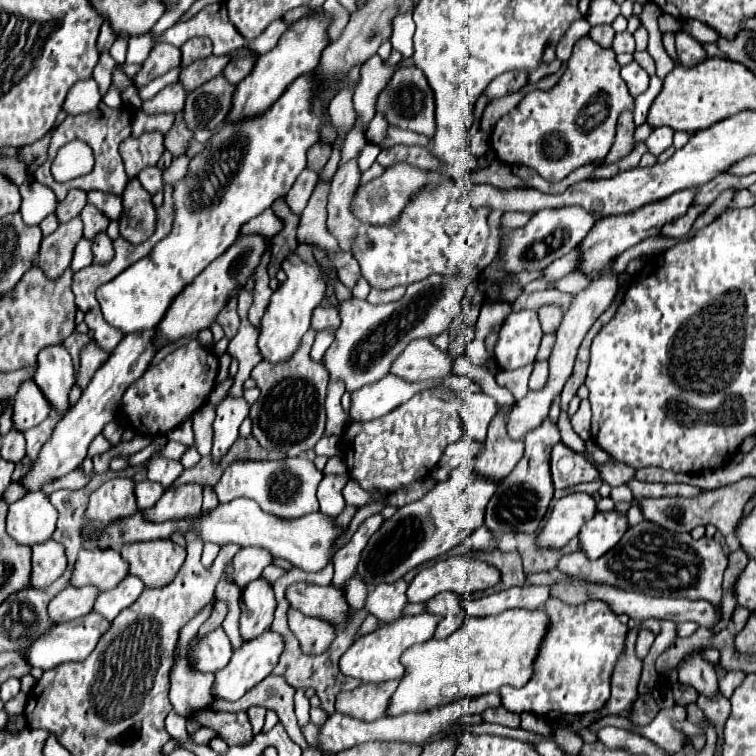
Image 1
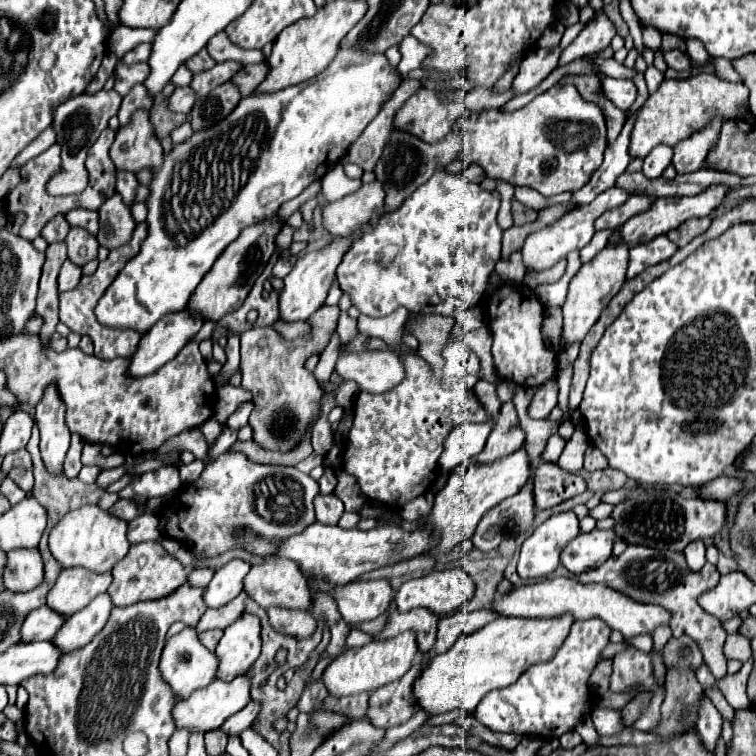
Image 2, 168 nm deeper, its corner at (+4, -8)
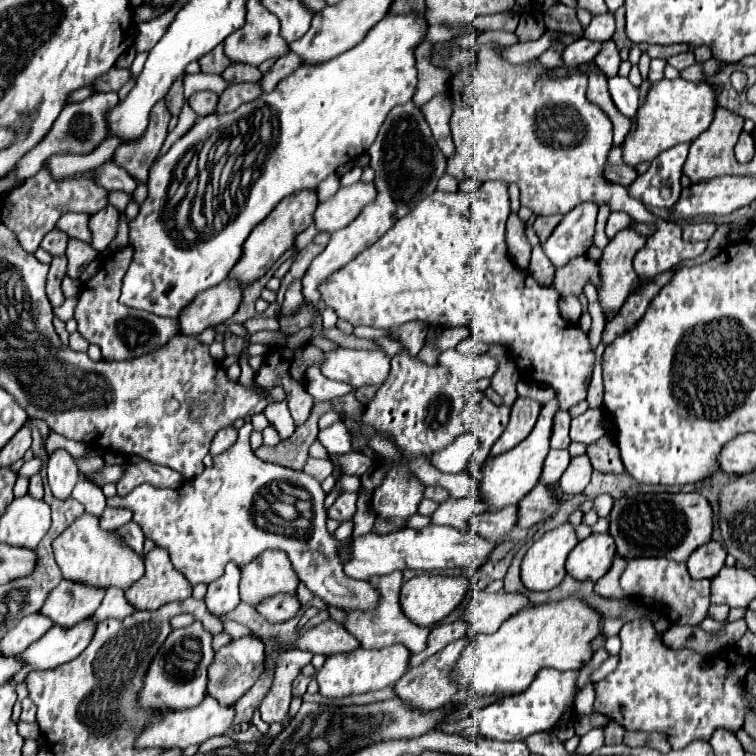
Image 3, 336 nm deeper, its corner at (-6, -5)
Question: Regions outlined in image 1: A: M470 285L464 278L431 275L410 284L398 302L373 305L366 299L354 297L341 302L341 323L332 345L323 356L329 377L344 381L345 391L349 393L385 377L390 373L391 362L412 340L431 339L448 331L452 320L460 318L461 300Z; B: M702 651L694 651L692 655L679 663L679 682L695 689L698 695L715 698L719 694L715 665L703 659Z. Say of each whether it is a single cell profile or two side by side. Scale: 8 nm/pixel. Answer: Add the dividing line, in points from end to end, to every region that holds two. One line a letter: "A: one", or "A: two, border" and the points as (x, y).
A: one
B: one

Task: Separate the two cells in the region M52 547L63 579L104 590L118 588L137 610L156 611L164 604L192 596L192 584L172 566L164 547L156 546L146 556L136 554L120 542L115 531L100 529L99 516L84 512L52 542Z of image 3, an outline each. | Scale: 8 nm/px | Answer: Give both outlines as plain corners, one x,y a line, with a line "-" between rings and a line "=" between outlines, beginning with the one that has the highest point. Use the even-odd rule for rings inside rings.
83,513
52,542
54,558
62,578
81,583
82,586
99,589
118,588
126,592
145,572
145,563
141,554
131,551
120,542
115,531
104,531
99,526
99,516
=
156,546
143,556
144,576
125,592
125,597
137,610
156,611
164,604
189,599
192,584
172,566
164,547

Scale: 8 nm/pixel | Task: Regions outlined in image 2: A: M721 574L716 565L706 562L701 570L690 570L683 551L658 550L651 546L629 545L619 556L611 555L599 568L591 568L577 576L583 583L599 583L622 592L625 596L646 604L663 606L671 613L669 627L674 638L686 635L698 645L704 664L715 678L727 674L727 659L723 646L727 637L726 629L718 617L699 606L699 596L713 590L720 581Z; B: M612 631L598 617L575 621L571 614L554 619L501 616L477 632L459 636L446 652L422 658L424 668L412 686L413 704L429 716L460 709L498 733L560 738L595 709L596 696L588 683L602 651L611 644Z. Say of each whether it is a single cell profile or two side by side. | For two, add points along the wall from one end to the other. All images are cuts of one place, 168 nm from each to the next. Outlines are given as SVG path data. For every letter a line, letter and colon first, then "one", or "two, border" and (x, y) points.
A: one
B: two, border (575, 621), (552, 657), (542, 663), (530, 665), (512, 683), (491, 690), (472, 714)

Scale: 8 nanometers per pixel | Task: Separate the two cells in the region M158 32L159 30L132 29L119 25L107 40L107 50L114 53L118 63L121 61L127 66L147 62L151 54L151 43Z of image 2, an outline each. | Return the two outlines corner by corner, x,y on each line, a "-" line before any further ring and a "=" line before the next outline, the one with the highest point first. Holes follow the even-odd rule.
119,25
112,31
112,35
107,40
107,50
112,51
118,63
121,58
142,43
152,43
159,30
153,29
132,29
128,26
=
142,43
129,50
122,58
121,62
127,66
137,64
138,62
147,62
151,54
151,43

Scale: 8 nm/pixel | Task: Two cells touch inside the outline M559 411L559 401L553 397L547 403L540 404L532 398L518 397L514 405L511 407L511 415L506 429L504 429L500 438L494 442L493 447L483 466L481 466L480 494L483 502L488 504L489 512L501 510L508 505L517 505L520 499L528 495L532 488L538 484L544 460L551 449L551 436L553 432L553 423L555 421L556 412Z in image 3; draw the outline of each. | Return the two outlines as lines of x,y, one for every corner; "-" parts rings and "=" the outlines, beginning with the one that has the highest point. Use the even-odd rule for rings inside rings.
518,397
511,407
508,426
500,435
500,438
494,442
489,456
496,457
496,455
506,453
506,451
521,443
523,439
526,439
534,429
540,410
540,402
536,402
532,398
=
555,397
547,403
541,404
538,420
536,420
530,435
506,453
501,453
496,457
488,456
483,466
481,466
481,478
478,479
480,484
479,497
483,498
485,504
488,504
489,512
501,510
501,508
508,505
517,505
518,501
528,495
532,488
538,484
544,460
549,449
551,449
553,423
557,411
559,411
559,401

